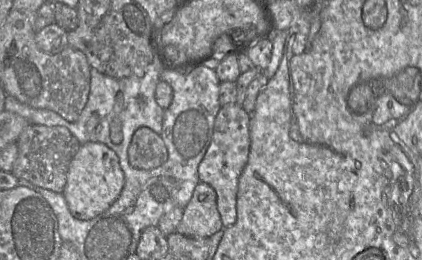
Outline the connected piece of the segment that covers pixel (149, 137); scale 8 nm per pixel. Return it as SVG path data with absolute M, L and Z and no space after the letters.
M140 127L133 134L128 158L132 167L151 170L166 162L168 151L159 134L148 127Z

